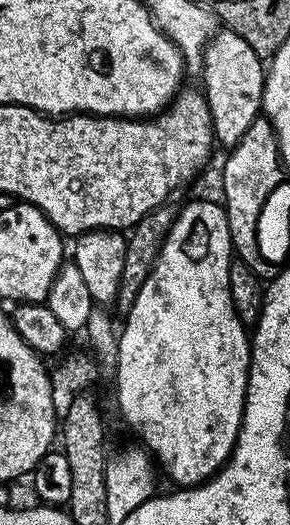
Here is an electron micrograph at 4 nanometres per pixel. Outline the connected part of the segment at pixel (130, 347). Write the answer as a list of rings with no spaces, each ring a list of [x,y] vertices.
[[[206,199],[188,204],[182,212],[177,212],[150,276],[124,320],[126,328],[123,331],[121,328],[117,336],[118,411],[123,421],[143,439],[145,450],[160,467],[162,462],[163,469],[179,488],[196,487],[213,477],[234,452],[242,428],[252,339],[232,305],[232,293],[228,289],[231,262],[232,244],[225,206]]]

